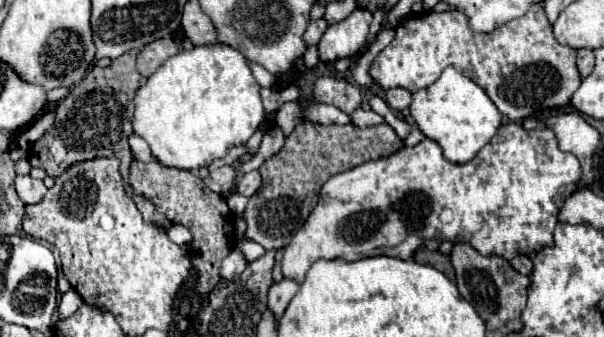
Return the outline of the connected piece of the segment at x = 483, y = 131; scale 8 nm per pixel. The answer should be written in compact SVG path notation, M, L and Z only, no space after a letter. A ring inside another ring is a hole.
M447 67L433 85L413 93L409 111L423 135L435 139L451 163L471 161L477 151L495 135L503 117L487 93L455 67Z

